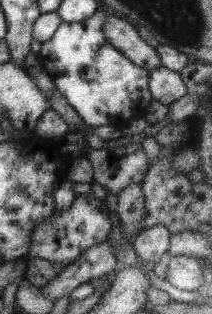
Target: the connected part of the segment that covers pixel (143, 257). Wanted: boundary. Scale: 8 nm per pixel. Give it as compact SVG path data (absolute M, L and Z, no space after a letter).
M164 225L143 229L134 238L133 248L143 264L154 264L167 257L171 230Z

